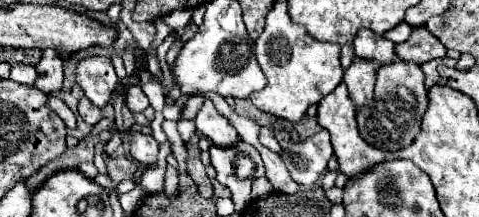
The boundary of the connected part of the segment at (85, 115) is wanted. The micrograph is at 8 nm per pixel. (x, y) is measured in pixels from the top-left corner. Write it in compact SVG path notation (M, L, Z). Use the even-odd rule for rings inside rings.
M87 97L79 99L79 115L89 125L95 125L101 119L101 111L97 111L97 107Z

